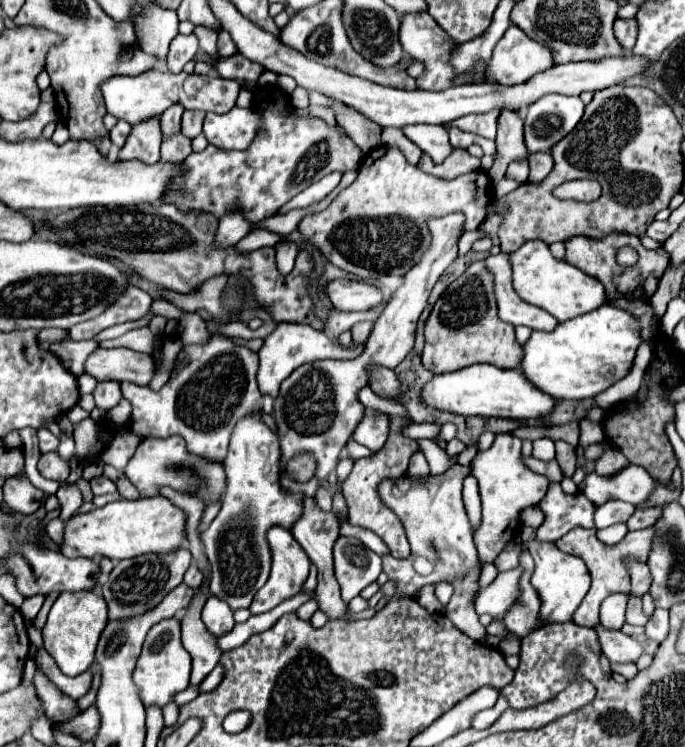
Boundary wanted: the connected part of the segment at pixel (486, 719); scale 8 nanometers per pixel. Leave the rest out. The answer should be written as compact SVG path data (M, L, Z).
M501 695L499 701L497 701L491 709L479 711L479 713L475 715L475 719L473 719L473 729L487 729L487 727L491 727L491 725L501 717L501 713L503 713L507 707L509 707L509 703L507 703L505 697Z

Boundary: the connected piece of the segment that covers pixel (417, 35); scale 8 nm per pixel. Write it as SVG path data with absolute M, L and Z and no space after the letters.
M409 13L403 15L401 19L401 45L405 49L405 53L409 53L411 57L419 59L425 65L425 73L421 77L417 77L417 87L425 89L425 91L441 91L441 89L449 89L453 87L451 81L457 79L457 71L453 69L451 61L451 53L455 51L457 43L453 43L453 39L449 39L449 35L445 35L445 31L435 23L435 19L429 13Z

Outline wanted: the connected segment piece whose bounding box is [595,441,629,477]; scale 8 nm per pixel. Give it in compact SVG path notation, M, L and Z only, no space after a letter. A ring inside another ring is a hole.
M605 441L605 453L601 455L601 459L597 459L595 473L599 473L601 477L609 477L609 475L617 475L617 471L621 471L621 467L627 467L627 465L629 461L625 459L625 455L621 455L617 447Z

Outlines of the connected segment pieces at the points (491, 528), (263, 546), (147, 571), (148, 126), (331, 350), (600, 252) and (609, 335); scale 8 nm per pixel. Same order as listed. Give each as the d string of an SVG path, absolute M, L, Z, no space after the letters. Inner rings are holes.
M499 433L489 451L479 451L471 463L473 477L479 481L479 493L483 501L483 521L475 531L475 545L481 563L491 563L503 551L509 539L519 531L519 513L525 507L537 505L547 493L547 477L529 471L521 461L521 439L513 433Z
M245 415L245 419L239 419L231 435L229 455L223 463L227 493L217 517L201 535L211 567L211 593L225 599L233 611L247 609L269 577L271 551L267 531L275 525L289 529L297 521L297 515L301 515L301 495L281 491L279 461L281 447L277 435L263 423L261 415Z
M179 547L177 551L171 551L171 555L139 555L133 559L119 561L101 587L103 597L109 605L109 619L127 619L157 607L161 599L183 581L191 559L193 557L189 549Z
M153 117L149 121L143 121L133 127L131 135L127 137L125 147L119 151L119 161L139 159L143 163L157 163L159 161L159 147L161 147L161 129L159 129L159 117Z
M281 323L267 339L265 345L259 351L259 373L257 373L257 383L259 383L259 391L263 395L271 395L273 399L277 397L277 391L281 387L281 383L287 379L287 375L291 375L299 365L315 361L315 359L355 359L357 355L361 355L361 351L365 349L365 345L355 345L351 343L349 347L331 341L331 337L325 331L313 329L309 325L299 325L299 323Z
M609 233L605 235L603 239L589 239L589 237L571 237L567 239L565 243L567 247L567 255L565 259L579 267L583 273L599 279L605 287L605 293L607 293L607 299L619 299L619 297L625 297L625 299L641 299L645 301L647 297L651 297L655 291L657 291L657 283L661 281L661 275L665 273L665 269L669 267L669 253L659 249L659 251L649 251L641 245L639 237L635 235L629 235L629 233ZM623 245L631 245L633 249L637 249L639 253L639 263L635 267L621 267L617 265L615 261L615 255L617 251L623 247Z
M605 305L559 323L553 331L533 331L523 345L521 371L529 383L553 399L587 399L631 371L639 343L639 321L623 309Z

